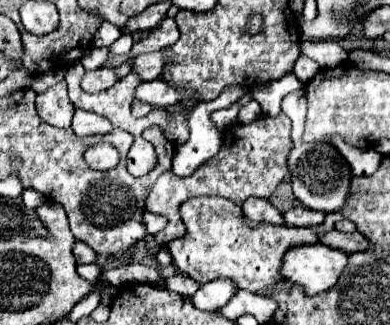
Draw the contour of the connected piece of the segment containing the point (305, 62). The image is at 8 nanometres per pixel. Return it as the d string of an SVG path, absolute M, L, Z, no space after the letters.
M301 55L301 57L297 59L295 67L293 67L293 73L295 73L295 75L297 75L297 79L299 79L299 81L303 81L303 83L311 81L311 79L313 79L313 75L315 75L317 71L319 71L319 65L317 65L313 59L305 57L305 55Z

